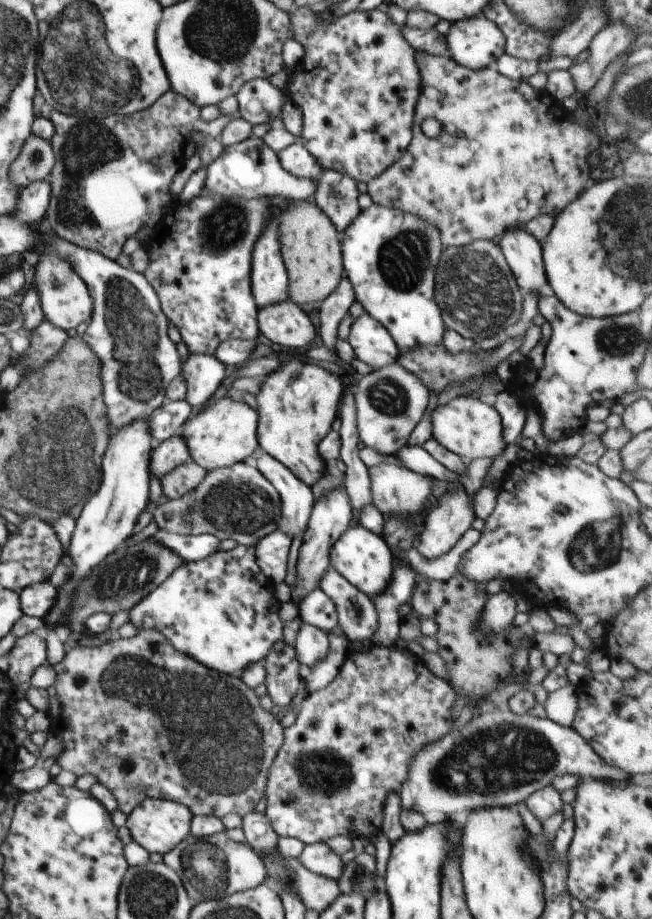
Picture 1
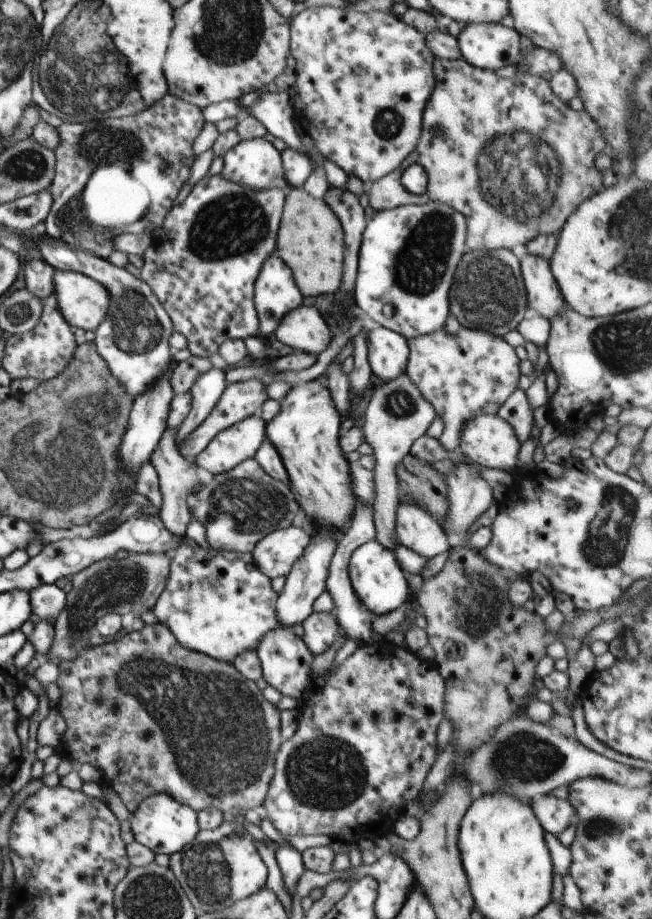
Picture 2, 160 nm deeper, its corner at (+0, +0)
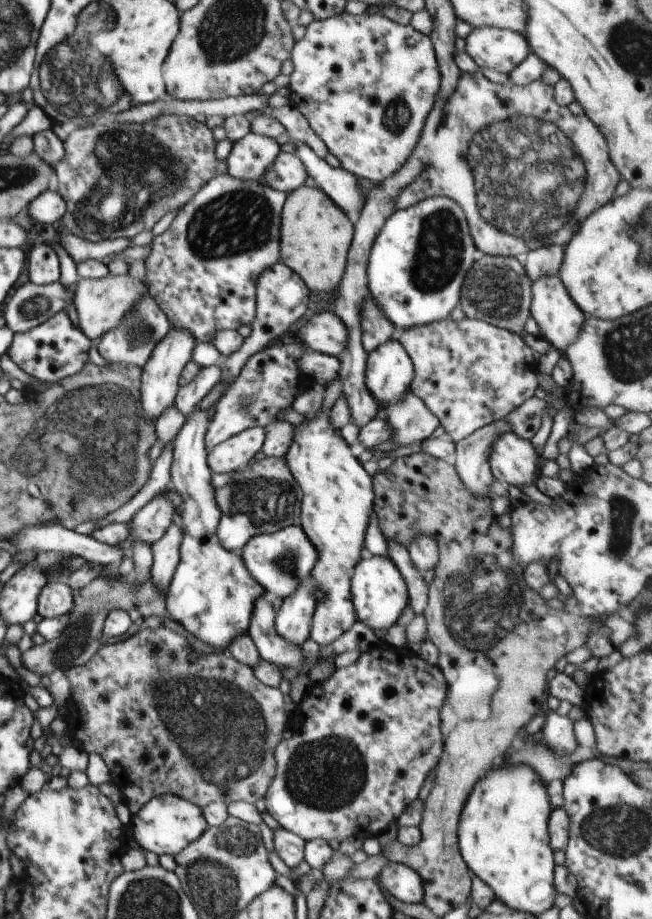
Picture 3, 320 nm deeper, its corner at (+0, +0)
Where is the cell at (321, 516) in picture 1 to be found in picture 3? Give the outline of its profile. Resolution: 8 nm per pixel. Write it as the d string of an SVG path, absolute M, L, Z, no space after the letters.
M312 576L309 577L308 581L302 580L297 589L282 601L282 606L277 611L275 618L276 632L280 635L280 638L285 638L286 642L291 645L302 648L302 644L310 638L311 620L317 601L313 594L316 587L316 582Z

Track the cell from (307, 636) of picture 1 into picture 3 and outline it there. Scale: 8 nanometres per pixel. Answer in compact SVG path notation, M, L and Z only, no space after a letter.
M320 410L313 419L305 424L295 426L294 438L288 449L285 459L295 481L301 486L301 527L304 529L310 542L316 547L318 560L311 570L311 576L316 586L324 592L325 597L317 599L311 620L310 638L323 649L342 634L350 630L357 621L351 593L351 574L354 567L363 559L364 536L368 528L370 514L373 513L375 492L373 480L362 467L358 458L350 451L350 445L332 428L329 414L321 414Z

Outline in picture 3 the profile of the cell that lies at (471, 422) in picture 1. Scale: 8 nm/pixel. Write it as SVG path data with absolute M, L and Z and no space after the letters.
M510 432L503 434L495 441L489 463L496 479L506 486L512 484L512 486L520 488L522 485L530 486L534 484L536 486L536 480L542 476L542 474L539 475L539 457L529 440L520 438L516 433Z

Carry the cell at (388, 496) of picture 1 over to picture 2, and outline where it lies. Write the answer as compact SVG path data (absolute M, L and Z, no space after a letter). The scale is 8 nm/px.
M400 503L396 515L397 540L425 559L442 554L452 547L441 524L426 511L411 503Z

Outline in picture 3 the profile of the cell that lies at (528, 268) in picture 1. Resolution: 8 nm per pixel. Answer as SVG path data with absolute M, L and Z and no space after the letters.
M559 275L540 277L531 283L531 317L540 327L541 337L564 352L581 333L586 315L576 306Z

